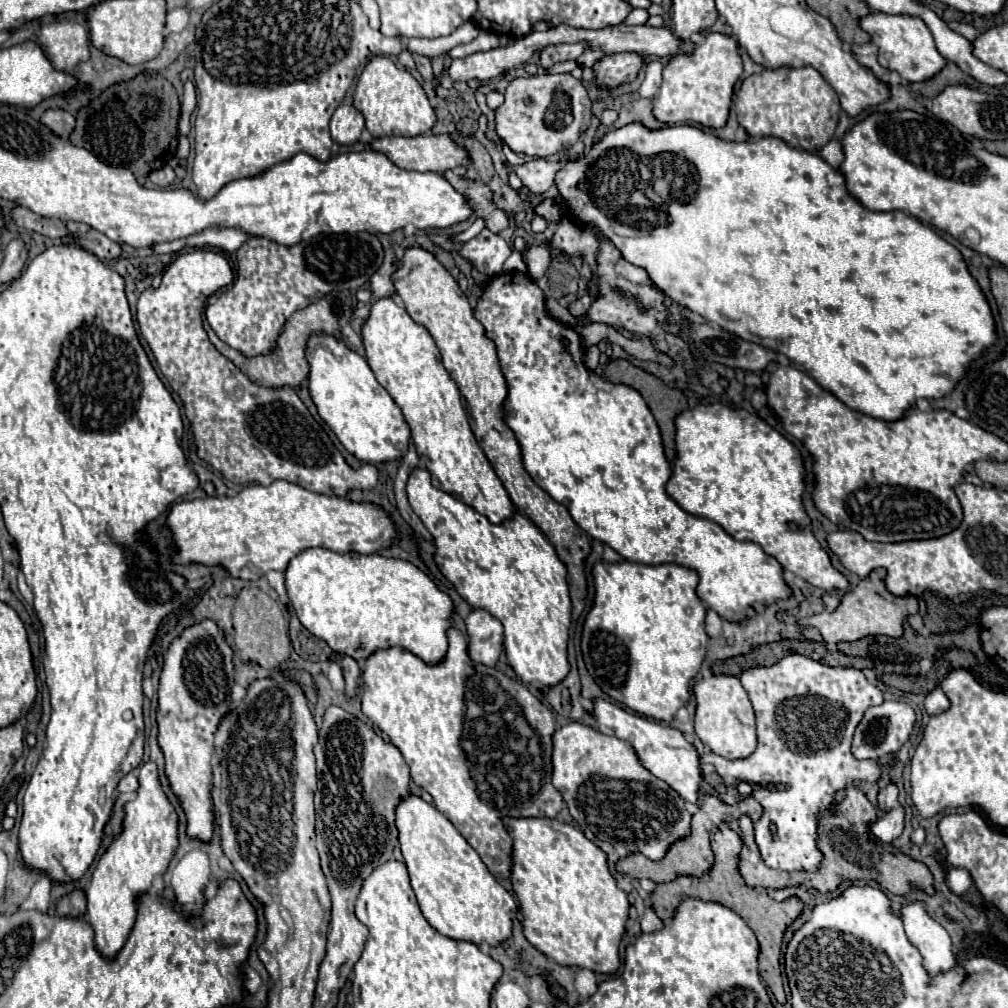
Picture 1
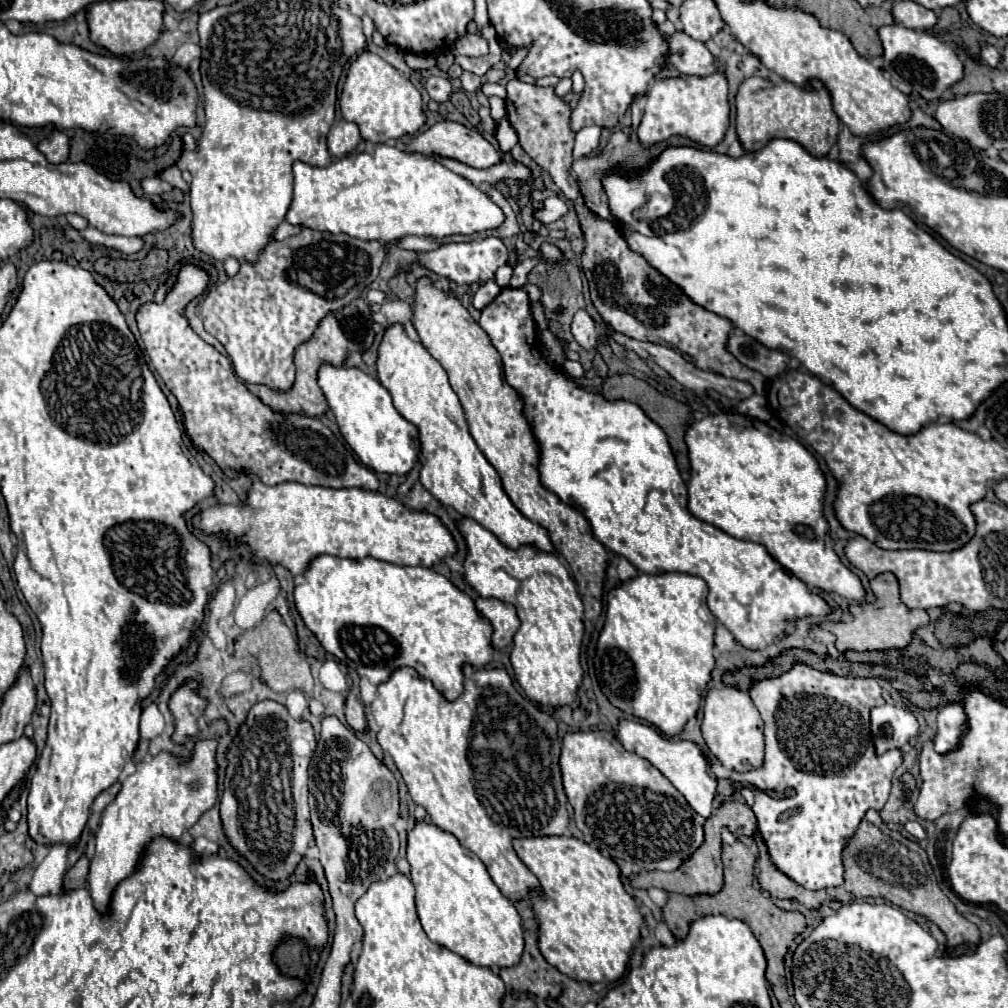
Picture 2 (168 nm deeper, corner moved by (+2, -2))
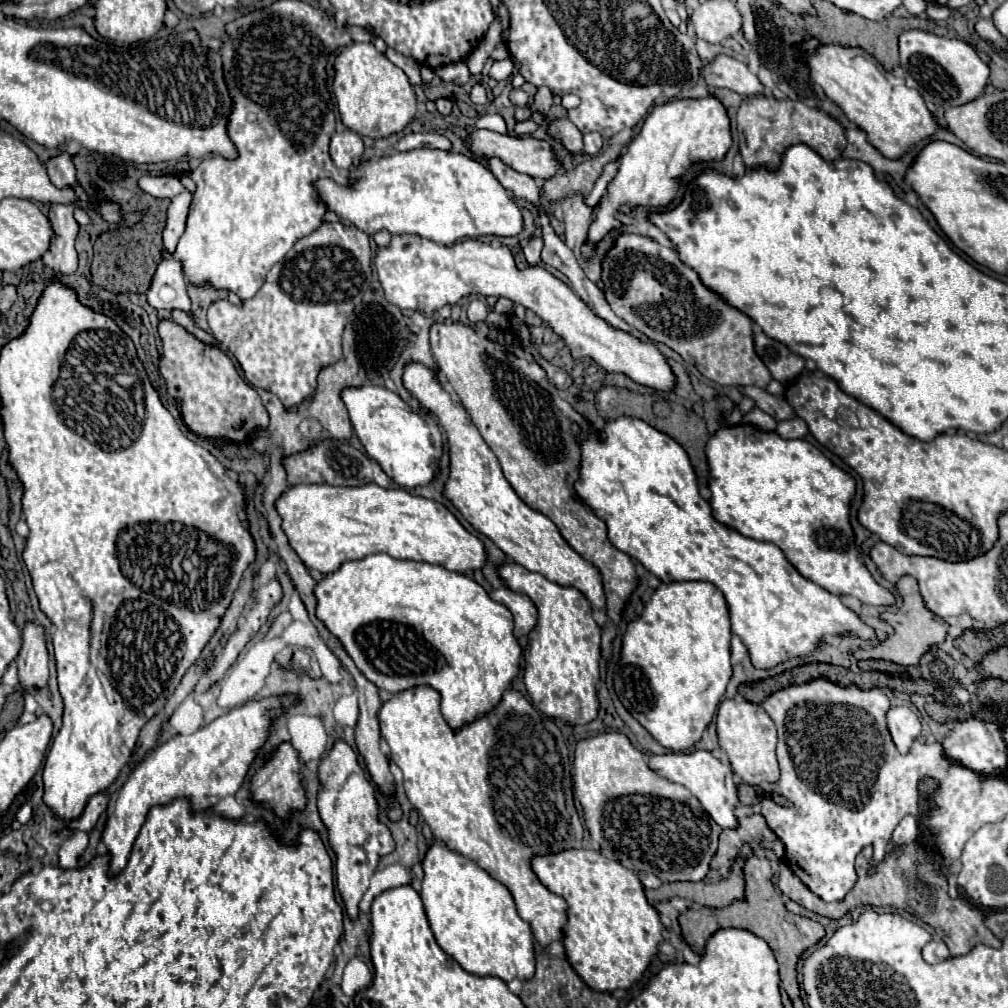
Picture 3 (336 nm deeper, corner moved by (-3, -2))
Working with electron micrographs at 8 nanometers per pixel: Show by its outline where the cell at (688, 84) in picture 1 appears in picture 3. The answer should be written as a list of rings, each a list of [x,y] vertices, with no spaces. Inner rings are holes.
[[[707,96],[701,100],[675,98],[667,104],[655,106],[653,112],[645,118],[639,136],[621,156],[619,170],[615,178],[607,184],[607,192],[595,208],[595,218],[591,222],[587,240],[581,246],[581,258],[589,262],[595,256],[597,242],[601,242],[609,232],[621,230],[623,224],[619,222],[617,214],[623,214],[623,208],[633,210],[637,206],[647,206],[669,210],[679,192],[681,176],[697,162],[723,160],[729,146],[731,132],[727,110],[715,96]]]

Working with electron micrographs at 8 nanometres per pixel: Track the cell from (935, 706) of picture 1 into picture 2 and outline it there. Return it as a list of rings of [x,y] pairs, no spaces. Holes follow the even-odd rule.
[[[946,704],[938,710],[938,732],[934,738],[934,748],[940,754],[946,754],[954,750],[960,742],[960,736],[964,732],[966,714],[962,712],[960,704]]]

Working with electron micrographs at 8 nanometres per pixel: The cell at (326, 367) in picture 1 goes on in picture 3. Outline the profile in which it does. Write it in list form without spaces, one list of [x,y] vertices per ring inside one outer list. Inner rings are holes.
[[[379,386],[345,388],[341,396],[349,410],[355,434],[363,442],[367,454],[381,464],[383,472],[391,476],[395,484],[415,488],[425,486],[435,478],[443,452],[435,446],[423,412],[411,408],[405,400],[399,398],[399,394]]]

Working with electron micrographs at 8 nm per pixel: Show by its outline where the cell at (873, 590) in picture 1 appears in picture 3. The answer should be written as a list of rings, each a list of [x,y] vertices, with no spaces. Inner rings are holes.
[[[903,576],[897,582],[897,590],[903,596],[903,608],[899,608],[895,614],[883,614],[883,618],[895,628],[895,634],[889,636],[883,644],[879,644],[871,650],[857,650],[855,652],[857,660],[889,660],[889,662],[895,662],[895,664],[901,664],[901,666],[915,666],[915,664],[919,664],[921,656],[933,644],[939,644],[939,642],[945,640],[949,624],[943,618],[935,616],[931,610],[927,610],[925,602],[919,594],[917,580],[913,576]]]

